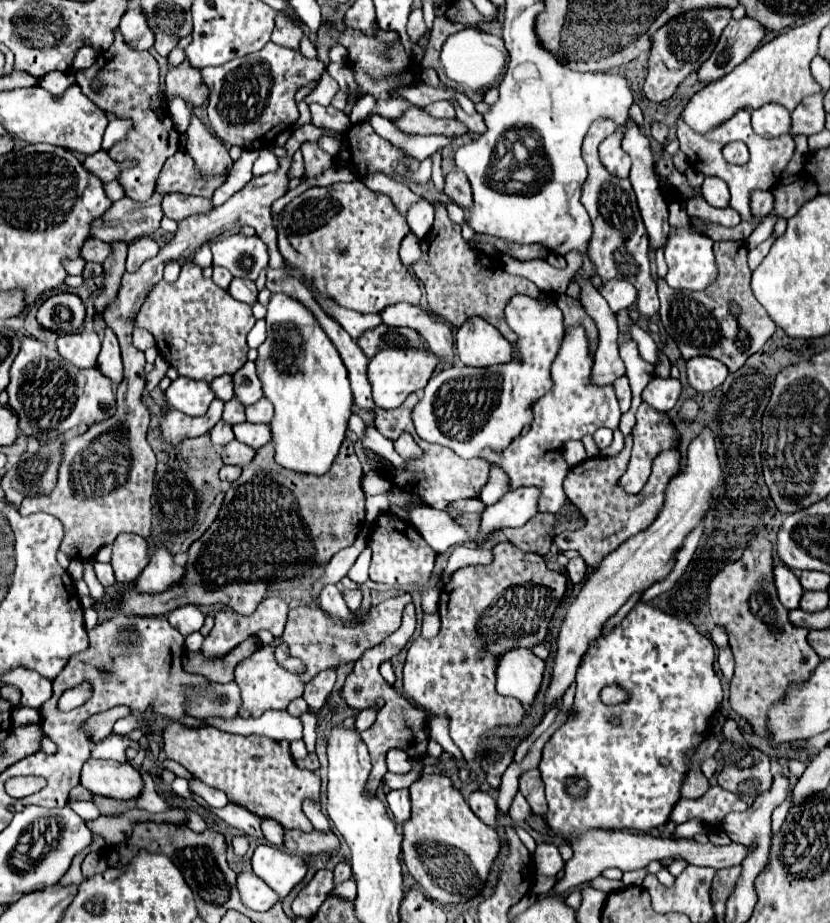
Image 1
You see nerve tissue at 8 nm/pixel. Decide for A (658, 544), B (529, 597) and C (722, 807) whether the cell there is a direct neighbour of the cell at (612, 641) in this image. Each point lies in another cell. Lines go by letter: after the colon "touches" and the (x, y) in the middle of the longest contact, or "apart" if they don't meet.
A: touches (584, 654)
B: apart
C: touches (674, 807)

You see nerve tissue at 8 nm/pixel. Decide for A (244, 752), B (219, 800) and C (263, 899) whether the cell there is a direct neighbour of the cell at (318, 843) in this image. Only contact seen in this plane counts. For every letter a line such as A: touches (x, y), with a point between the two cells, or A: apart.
A: touches (300, 830)
B: apart
C: apart

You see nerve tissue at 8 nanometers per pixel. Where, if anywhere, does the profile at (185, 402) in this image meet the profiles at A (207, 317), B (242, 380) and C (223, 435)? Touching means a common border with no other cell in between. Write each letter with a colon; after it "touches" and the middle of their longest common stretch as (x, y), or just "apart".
A: touches (194, 379)
B: apart
C: apart

